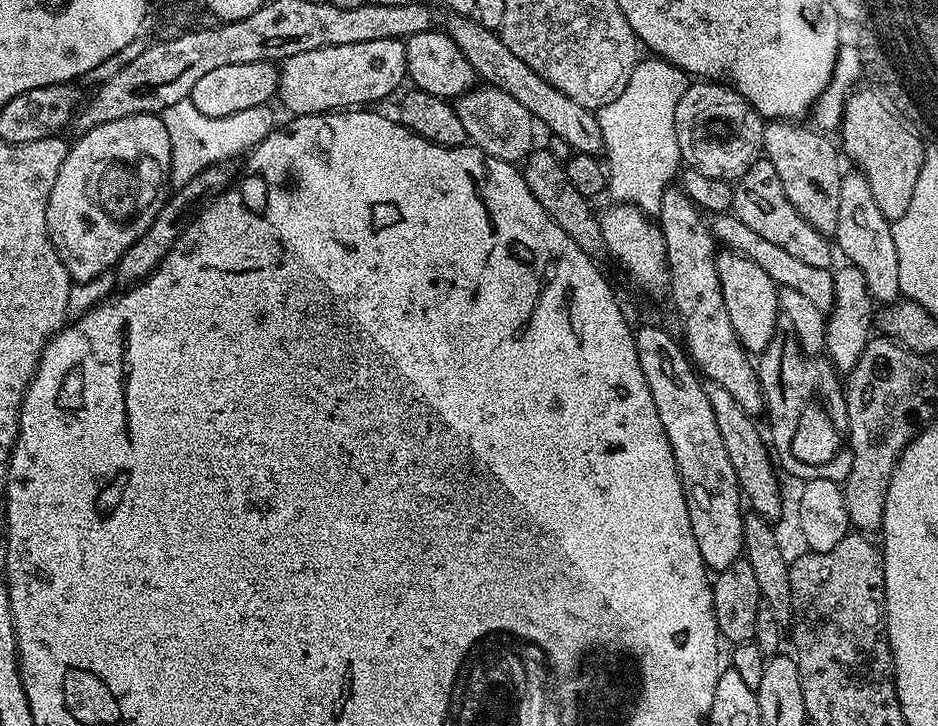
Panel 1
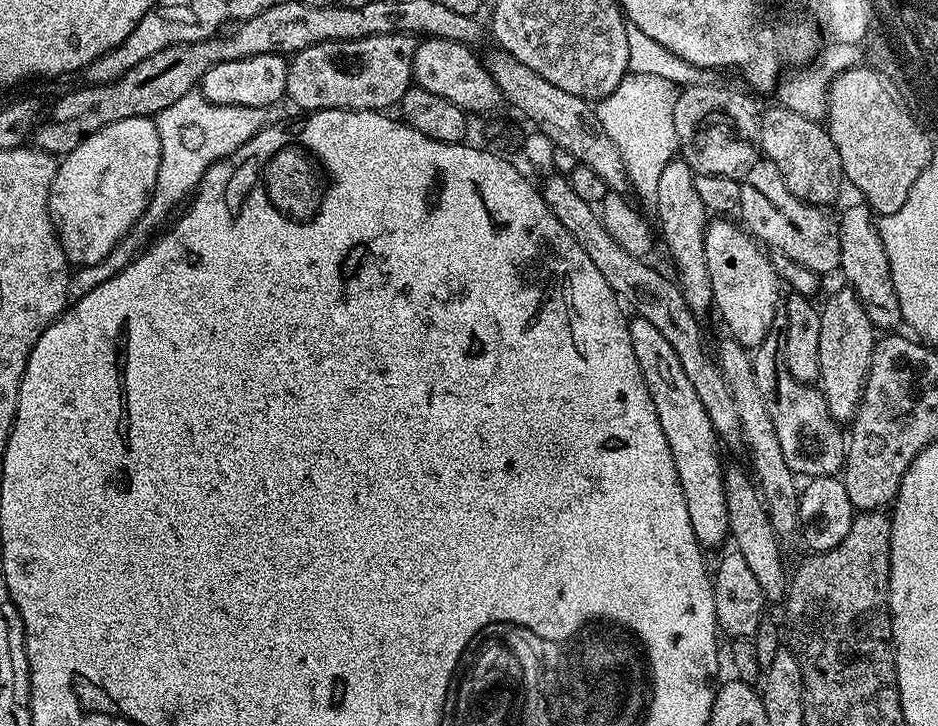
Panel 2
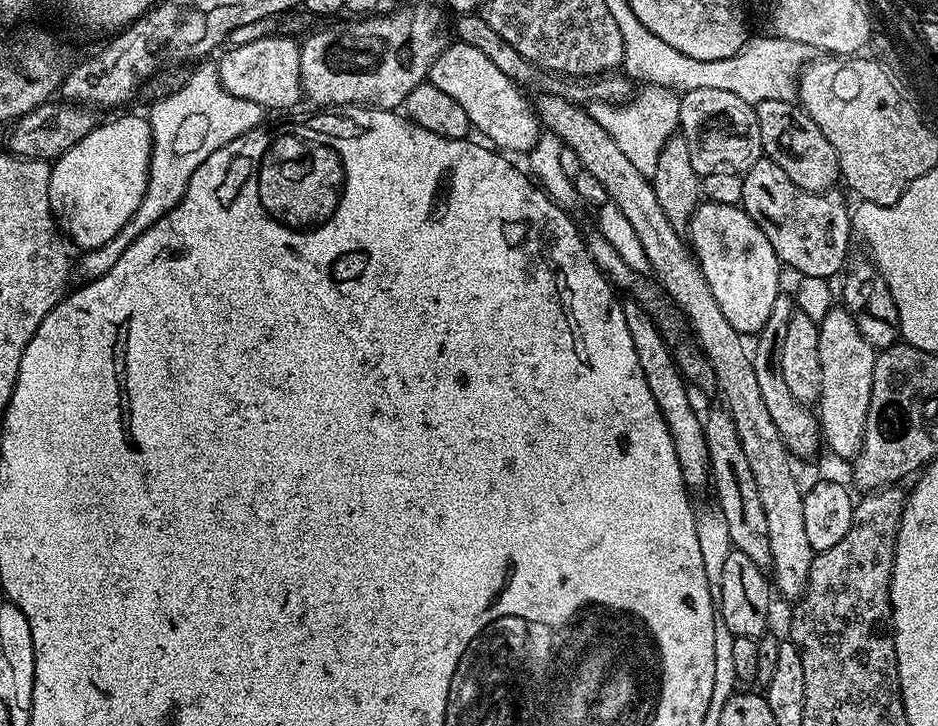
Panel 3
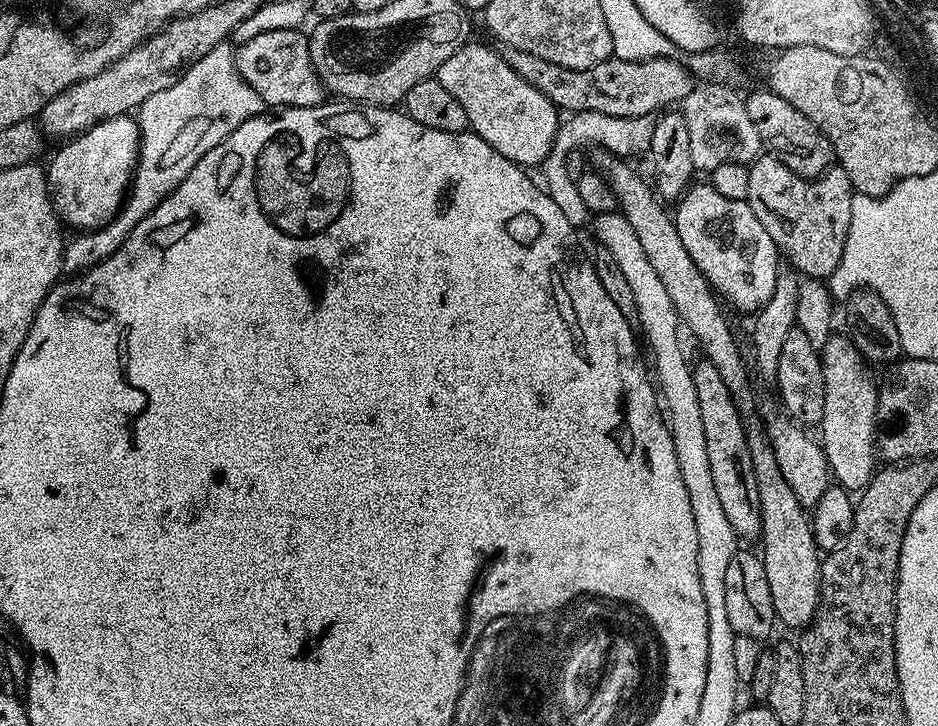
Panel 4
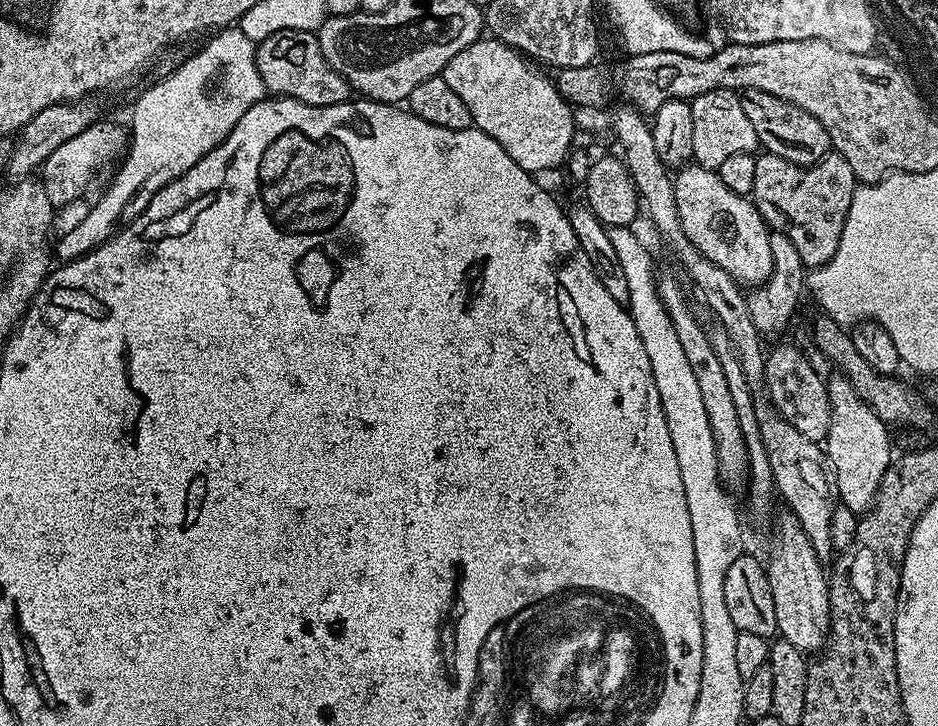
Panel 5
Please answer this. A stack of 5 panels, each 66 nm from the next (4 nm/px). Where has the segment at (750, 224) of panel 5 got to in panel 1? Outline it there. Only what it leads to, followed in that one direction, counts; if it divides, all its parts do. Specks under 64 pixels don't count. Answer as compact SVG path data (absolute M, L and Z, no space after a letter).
M721 251L717 255L716 265L722 282L726 314L730 314L730 326L734 326L738 342L749 354L764 352L766 346L770 346L770 342L776 337L776 323L781 323L782 320L778 285L772 281L770 274L766 274L766 270L762 270L762 266L750 262L750 258L736 252Z

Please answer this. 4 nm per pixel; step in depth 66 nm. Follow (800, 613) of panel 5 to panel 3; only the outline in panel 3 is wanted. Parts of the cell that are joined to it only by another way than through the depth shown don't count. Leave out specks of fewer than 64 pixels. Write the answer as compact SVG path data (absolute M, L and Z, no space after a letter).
M547 94L535 97L534 107L541 125L547 131L556 134L563 147L578 153L584 170L598 178L602 190L606 190L609 201L618 206L622 214L626 214L630 226L634 226L638 239L642 241L642 250L646 250L651 275L658 281L659 287L665 288L669 296L680 306L679 311L686 319L687 325L690 328L692 326L700 342L699 351L704 353L710 366L714 366L718 396L724 399L721 400L723 407L727 408L730 416L734 418L738 438L742 441L742 451L746 454L750 471L754 474L762 510L766 514L772 558L771 583L775 591L779 595L781 592L789 602L799 600L808 585L814 555L810 541L806 539L806 522L802 519L804 492L796 481L795 470L792 469L794 457L788 451L786 442L782 442L782 434L778 434L778 426L774 426L770 410L766 410L762 390L758 387L758 377L754 375L754 362L749 345L744 345L747 344L745 337L741 336L738 330L734 330L730 322L726 322L718 302L714 302L714 294L710 294L710 286L691 247L682 239L681 233L672 225L670 218L666 218L662 206L658 206L651 179L622 154L621 147L593 120L587 107L572 104L561 96Z

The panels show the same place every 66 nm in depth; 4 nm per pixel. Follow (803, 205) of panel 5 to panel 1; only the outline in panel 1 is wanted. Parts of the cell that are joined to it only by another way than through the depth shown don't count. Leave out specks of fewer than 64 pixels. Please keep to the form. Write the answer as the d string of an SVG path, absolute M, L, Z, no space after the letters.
M762 158L754 162L754 166L750 166L750 170L746 170L746 174L735 181L732 193L732 212L742 222L746 222L754 234L762 234L762 238L774 242L774 246L782 246L782 250L794 254L794 258L807 262L809 266L827 269L833 267L834 248L829 237L814 230L814 226L810 226L810 222L806 222L806 218L802 218L802 214L790 206L790 198L786 198L786 190L782 190L782 182L778 178L778 170L774 170L769 160Z

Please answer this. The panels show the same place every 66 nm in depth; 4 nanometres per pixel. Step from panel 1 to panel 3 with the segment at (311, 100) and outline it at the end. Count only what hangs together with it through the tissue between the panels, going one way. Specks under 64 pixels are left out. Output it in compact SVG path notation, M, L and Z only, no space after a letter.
M412 4L409 8L400 8L397 12L388 12L385 16L381 14L372 14L367 18L348 18L345 24L336 24L340 22L332 22L329 28L320 28L313 36L308 36L302 40L300 44L300 86L305 97L308 96L314 103L320 104L316 106L367 106L369 108L386 108L396 110L403 105L406 94L410 94L410 90L414 90L414 86L425 83L428 78L428 70L434 58L438 58L438 54L442 54L442 50L446 50L450 43L450 20L446 15L445 9L440 8L436 4Z

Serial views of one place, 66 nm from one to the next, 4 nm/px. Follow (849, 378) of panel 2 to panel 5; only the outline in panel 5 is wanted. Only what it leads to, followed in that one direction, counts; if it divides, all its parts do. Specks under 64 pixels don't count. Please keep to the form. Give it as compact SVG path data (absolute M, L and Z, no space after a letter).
M828 376L828 397L830 398L830 430L826 437L828 462L838 486L839 503L851 512L863 514L871 508L878 494L878 486L888 467L892 465L894 451L888 437L889 425L858 396L846 376Z

